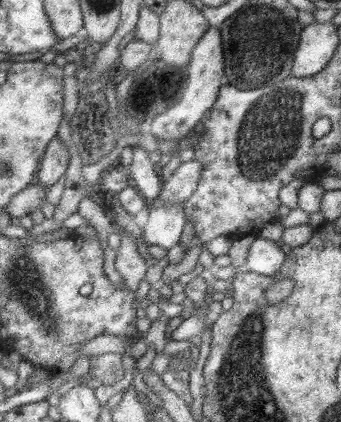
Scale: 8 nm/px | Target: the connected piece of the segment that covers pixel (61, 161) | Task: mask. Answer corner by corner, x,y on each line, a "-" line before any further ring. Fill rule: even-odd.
55,136
45,147
43,157
40,159
37,184
45,188
51,187
60,177
64,176
69,160
70,150
63,147

